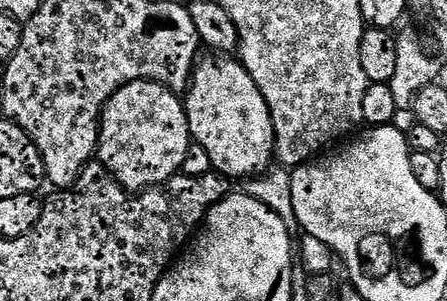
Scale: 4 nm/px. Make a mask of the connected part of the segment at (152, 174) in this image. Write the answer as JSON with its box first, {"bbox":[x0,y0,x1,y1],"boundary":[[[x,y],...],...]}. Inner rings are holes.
{"bbox":[98,80,194,192],"boundary":[[[155,80],[131,82],[118,91],[108,103],[110,110],[100,115],[100,145],[98,162],[105,166],[111,177],[115,178],[129,192],[143,192],[149,188],[159,188],[169,178],[176,177],[185,169],[184,161],[193,149],[194,142],[186,142],[186,132],[180,132],[172,124],[158,124],[154,114],[154,102],[181,102],[177,91]],[[128,92],[130,92],[130,110],[128,110]],[[150,118],[150,120],[148,120]]]}

